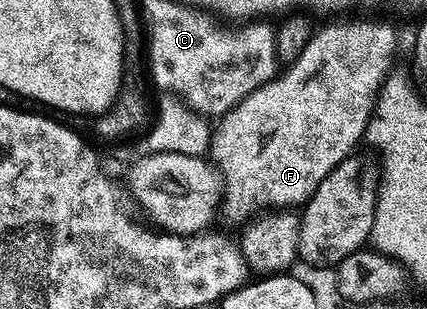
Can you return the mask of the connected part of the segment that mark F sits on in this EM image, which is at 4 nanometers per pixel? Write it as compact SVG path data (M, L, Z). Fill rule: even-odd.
M346 19L335 20L338 21L335 25L326 25L323 29L315 28L313 33L310 34L310 41L307 46L304 47L294 62L287 64L273 81L264 83L259 89L248 94L236 107L232 107L228 112L223 113L217 124L213 126L210 134L208 157L214 168L222 174L224 200L221 202L220 209L222 213L226 212L228 220L246 223L263 211L274 211L279 207L301 207L305 205L307 199L316 191L316 187L320 187L324 175L328 175L328 171L335 169L345 157L351 156L357 150L354 148L357 147L358 141L360 145L360 142L365 138L366 125L374 112L378 90L381 89L387 73L391 72L392 69L390 60L394 57L394 48L398 45L398 37L394 34L393 27L385 25L382 21L342 20Z

